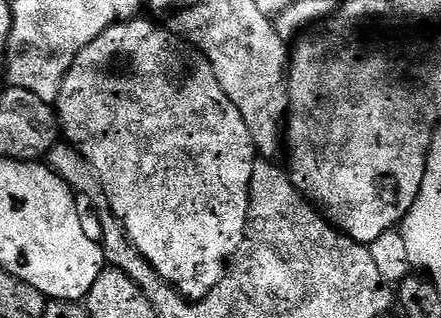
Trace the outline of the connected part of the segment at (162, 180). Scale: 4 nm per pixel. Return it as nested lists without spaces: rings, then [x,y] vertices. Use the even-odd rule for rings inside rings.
[[[142,19],[123,20],[120,24],[113,24],[104,34],[100,34],[100,38],[96,38],[96,42],[92,42],[80,52],[62,83],[56,101],[58,123],[61,135],[73,144],[76,150],[80,150],[80,154],[84,154],[94,175],[102,183],[110,212],[122,223],[121,231],[130,240],[130,246],[144,254],[144,258],[150,263],[150,271],[160,274],[162,283],[172,285],[178,293],[193,302],[204,299],[226,276],[228,265],[246,237],[246,224],[250,220],[250,183],[256,149],[252,134],[248,130],[248,122],[244,122],[240,110],[232,106],[232,98],[228,98],[220,82],[216,82],[216,74],[202,53],[190,47],[185,40],[166,31],[165,27],[158,25],[157,28],[153,19]]]

